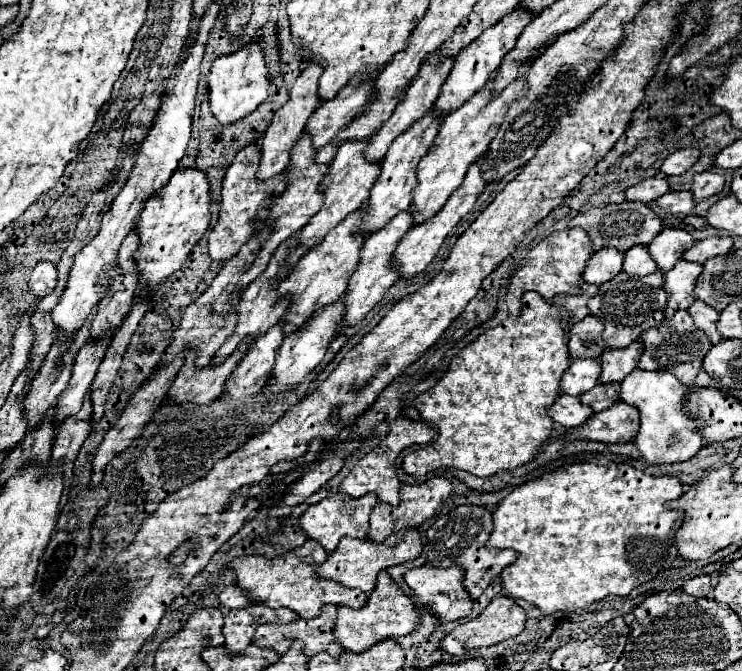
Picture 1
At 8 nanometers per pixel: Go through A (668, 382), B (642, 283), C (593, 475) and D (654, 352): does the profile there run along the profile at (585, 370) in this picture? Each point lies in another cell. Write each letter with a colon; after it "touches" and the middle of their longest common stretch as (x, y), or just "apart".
A: apart
B: apart
C: apart
D: apart

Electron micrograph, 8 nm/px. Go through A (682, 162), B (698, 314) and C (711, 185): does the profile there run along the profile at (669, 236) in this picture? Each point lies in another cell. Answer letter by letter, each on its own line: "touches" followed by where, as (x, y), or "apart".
A: apart
B: apart
C: apart

